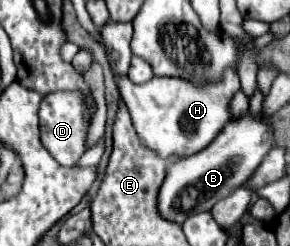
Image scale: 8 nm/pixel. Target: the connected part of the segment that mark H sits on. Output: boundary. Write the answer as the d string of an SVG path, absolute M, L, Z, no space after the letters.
M224 69L218 81L204 81L202 85L180 77L152 77L144 85L134 85L128 77L122 77L118 89L140 141L168 161L170 157L190 157L214 141L230 121L230 101L240 89L240 81L234 69Z

